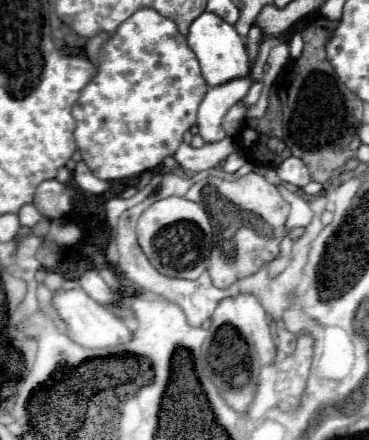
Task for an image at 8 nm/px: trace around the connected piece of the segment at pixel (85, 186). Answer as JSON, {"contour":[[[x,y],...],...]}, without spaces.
{"contour":[[[83,161],[77,163],[77,169],[75,169],[73,177],[75,177],[75,183],[77,183],[85,193],[101,195],[101,193],[105,193],[105,191],[109,189],[109,181],[97,179],[97,177],[91,173],[91,169],[89,169]]]}

